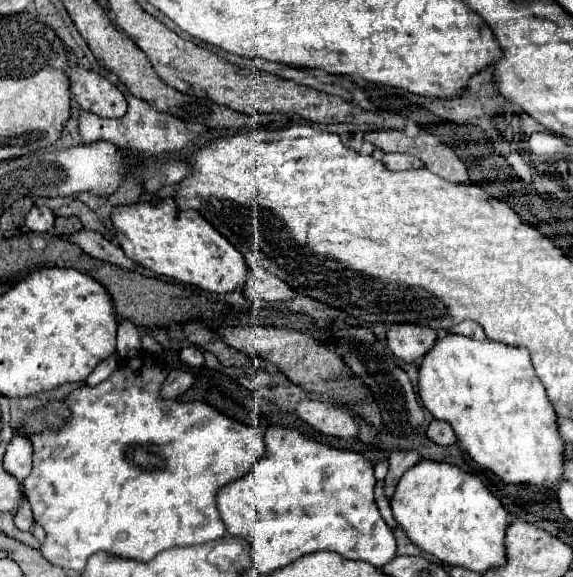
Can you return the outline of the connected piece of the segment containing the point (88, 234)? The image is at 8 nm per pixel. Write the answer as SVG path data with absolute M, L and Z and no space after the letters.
M80 231L80 233L68 235L66 239L70 239L76 245L80 245L88 255L92 255L96 259L108 261L108 263L118 265L122 269L134 269L136 267L136 263L132 259L128 259L118 245L114 245L108 239L104 239L98 231Z

